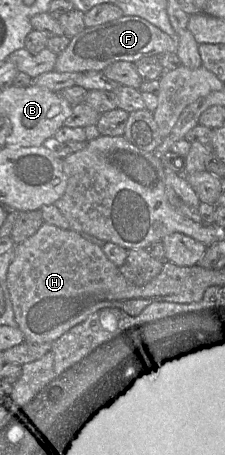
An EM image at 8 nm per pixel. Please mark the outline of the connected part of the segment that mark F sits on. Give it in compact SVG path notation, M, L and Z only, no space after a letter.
M122 16L116 20L94 27L85 27L83 31L70 38L68 46L57 55L54 71L102 72L107 66L126 61L135 63L142 57L161 56L176 53L177 42L158 27L137 16Z

